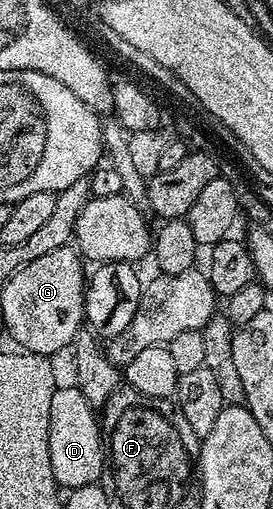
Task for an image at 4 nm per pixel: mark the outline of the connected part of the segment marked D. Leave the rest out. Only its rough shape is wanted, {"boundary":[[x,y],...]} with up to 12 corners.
{"boundary":[[78,385],[49,400],[56,487],[99,482],[101,422]]}

